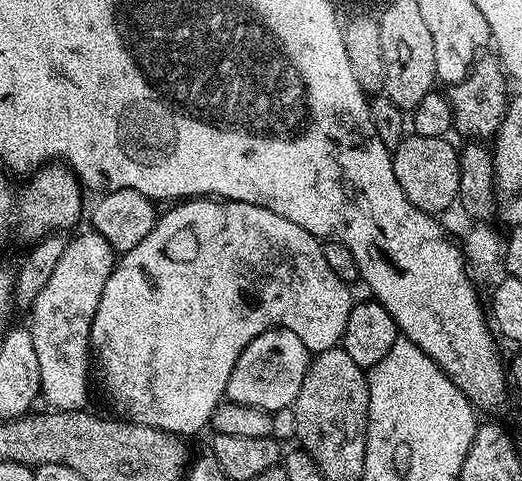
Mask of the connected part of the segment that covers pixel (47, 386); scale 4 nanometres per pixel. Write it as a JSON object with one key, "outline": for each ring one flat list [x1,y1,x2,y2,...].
{"outline":[[87,229,84,235,79,235,76,239,72,238,67,244,65,253,61,253,61,261,57,261,57,269,53,269,53,274,49,276,49,282,45,285,45,289,41,289,41,293,37,293,34,303,29,308,31,314,31,323,29,322,29,330,33,337,33,349,37,349,37,365,41,365,41,395,45,400,46,406,57,411,81,411,88,406,87,404,87,374,93,371,93,352,91,349,91,322,97,313,97,307,101,301,101,293,105,289,105,281,109,277,109,273,115,268,117,262,116,252,112,251,109,241,105,237,101,237,94,229]]}

